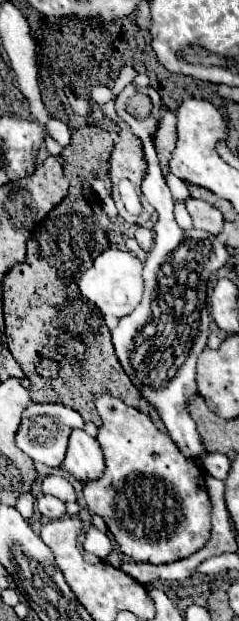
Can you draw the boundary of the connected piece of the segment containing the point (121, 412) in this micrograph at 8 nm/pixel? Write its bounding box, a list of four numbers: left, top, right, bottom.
[83,394,211,564]

